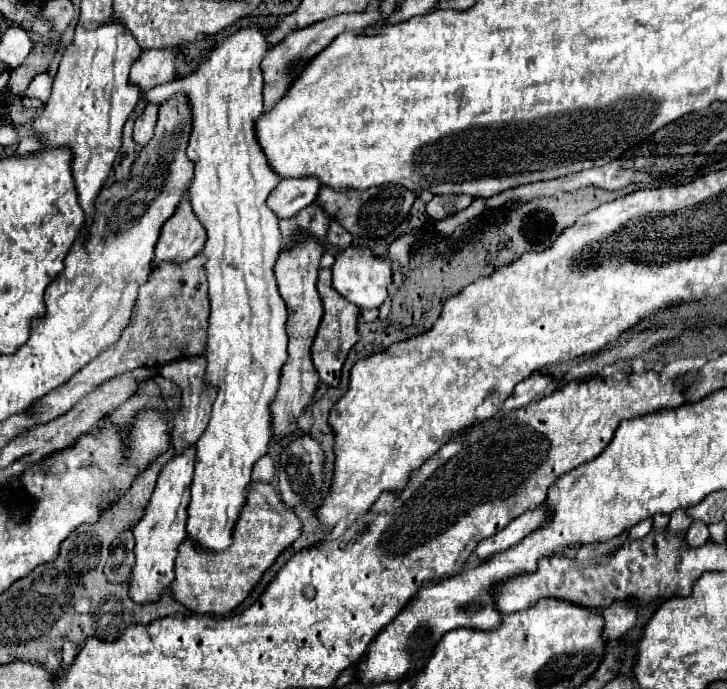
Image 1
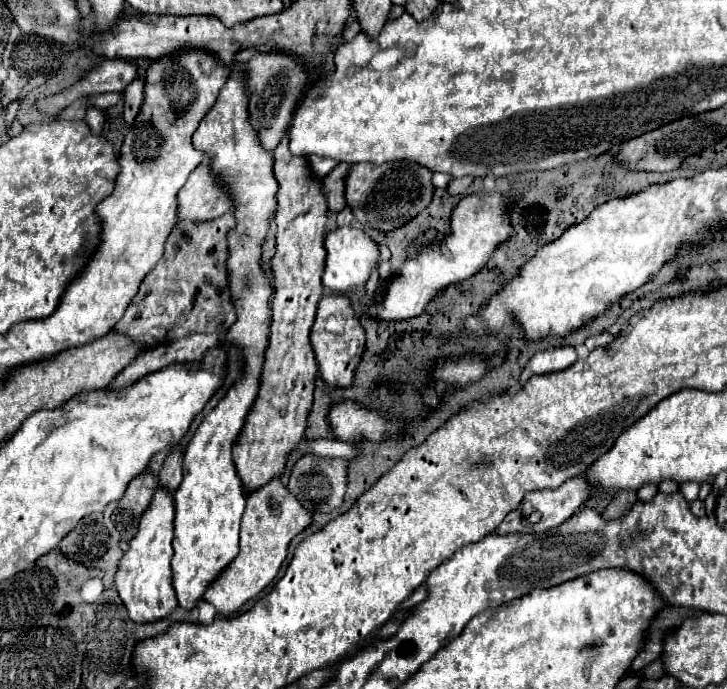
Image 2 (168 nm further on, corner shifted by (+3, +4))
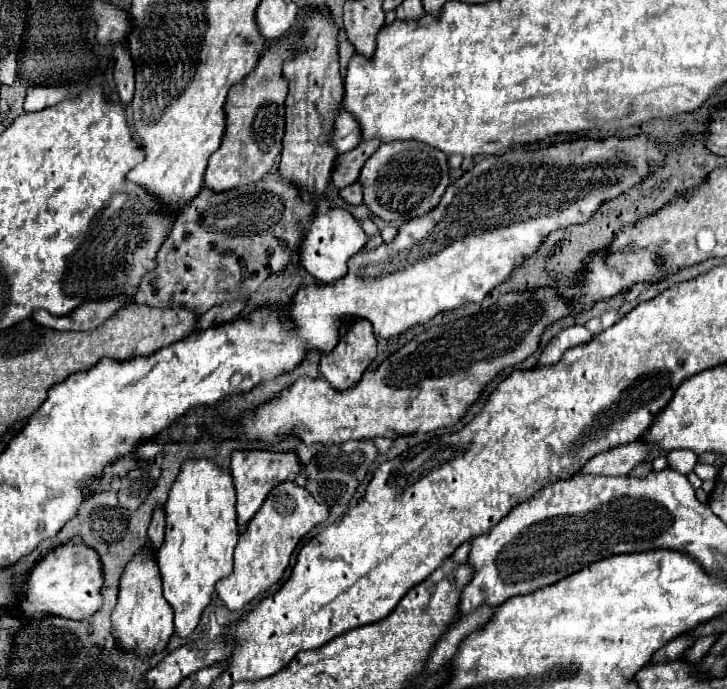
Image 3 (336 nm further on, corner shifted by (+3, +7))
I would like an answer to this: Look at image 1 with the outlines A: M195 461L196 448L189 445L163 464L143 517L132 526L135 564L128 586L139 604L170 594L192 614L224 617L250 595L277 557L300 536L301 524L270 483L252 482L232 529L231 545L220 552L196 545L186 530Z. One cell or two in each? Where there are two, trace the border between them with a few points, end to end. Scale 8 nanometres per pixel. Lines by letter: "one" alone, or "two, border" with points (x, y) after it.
A: two, border (187, 535), (175, 551), (173, 577), (168, 585), (170, 593)

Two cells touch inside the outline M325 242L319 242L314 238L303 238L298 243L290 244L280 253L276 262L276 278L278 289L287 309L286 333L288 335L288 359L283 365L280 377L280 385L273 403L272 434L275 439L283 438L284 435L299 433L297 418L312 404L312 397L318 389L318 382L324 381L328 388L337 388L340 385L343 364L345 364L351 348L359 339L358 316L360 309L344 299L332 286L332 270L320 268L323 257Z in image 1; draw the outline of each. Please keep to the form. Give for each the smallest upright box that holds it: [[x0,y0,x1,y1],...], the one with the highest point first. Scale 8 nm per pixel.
[[272,238,325,439],[311,267,360,388]]

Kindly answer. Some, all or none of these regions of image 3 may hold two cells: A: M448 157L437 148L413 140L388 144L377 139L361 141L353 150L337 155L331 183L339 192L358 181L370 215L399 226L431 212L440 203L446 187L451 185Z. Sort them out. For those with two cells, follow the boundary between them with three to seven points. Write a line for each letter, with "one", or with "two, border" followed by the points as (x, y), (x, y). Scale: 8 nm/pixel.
A: two, border (381, 143), (363, 163), (359, 171), (358, 180)

